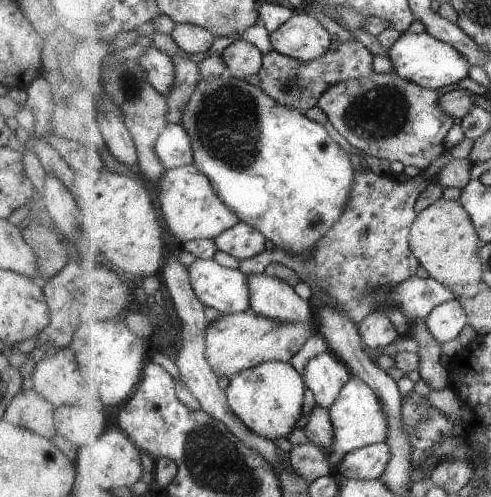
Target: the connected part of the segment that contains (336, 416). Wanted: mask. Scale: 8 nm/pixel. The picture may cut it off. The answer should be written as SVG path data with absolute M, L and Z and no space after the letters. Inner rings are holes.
M353 376L341 390L340 398L329 408L333 418L335 441L328 450L330 464L336 473L336 468L350 451L362 447L384 443L389 437L389 420L383 409L383 402L377 392L360 377Z

